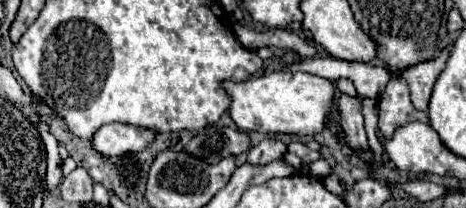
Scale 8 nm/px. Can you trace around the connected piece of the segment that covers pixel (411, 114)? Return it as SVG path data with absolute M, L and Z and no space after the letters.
M392 79L384 93L380 93L378 111L380 111L378 129L386 139L390 139L398 127L408 125L410 121L428 121L426 111L414 109L408 85L402 79Z

